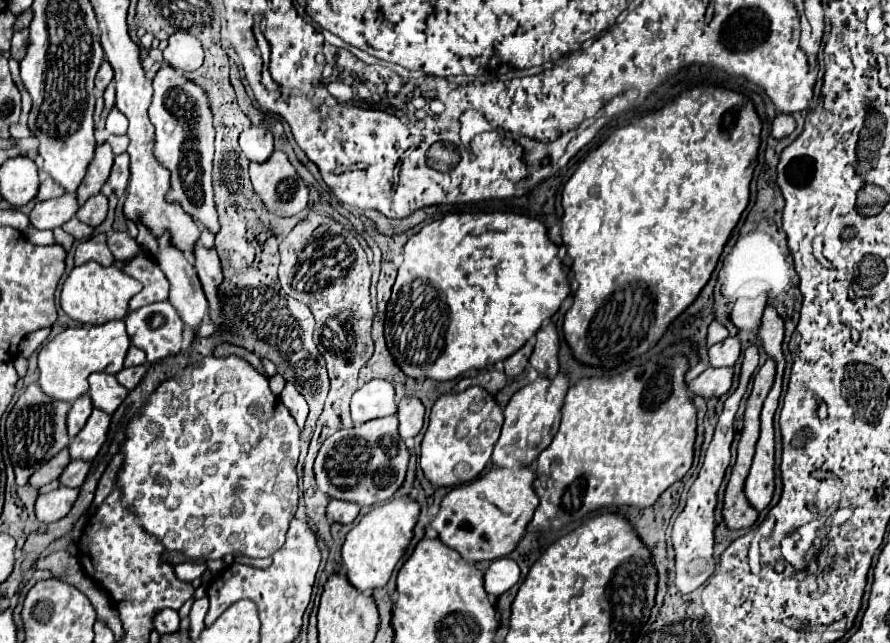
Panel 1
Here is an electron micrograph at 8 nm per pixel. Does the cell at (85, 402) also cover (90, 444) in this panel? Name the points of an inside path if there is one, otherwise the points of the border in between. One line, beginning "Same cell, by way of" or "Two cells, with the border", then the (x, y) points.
Two cells, with the border (71, 442), (85, 427), (94, 408)

